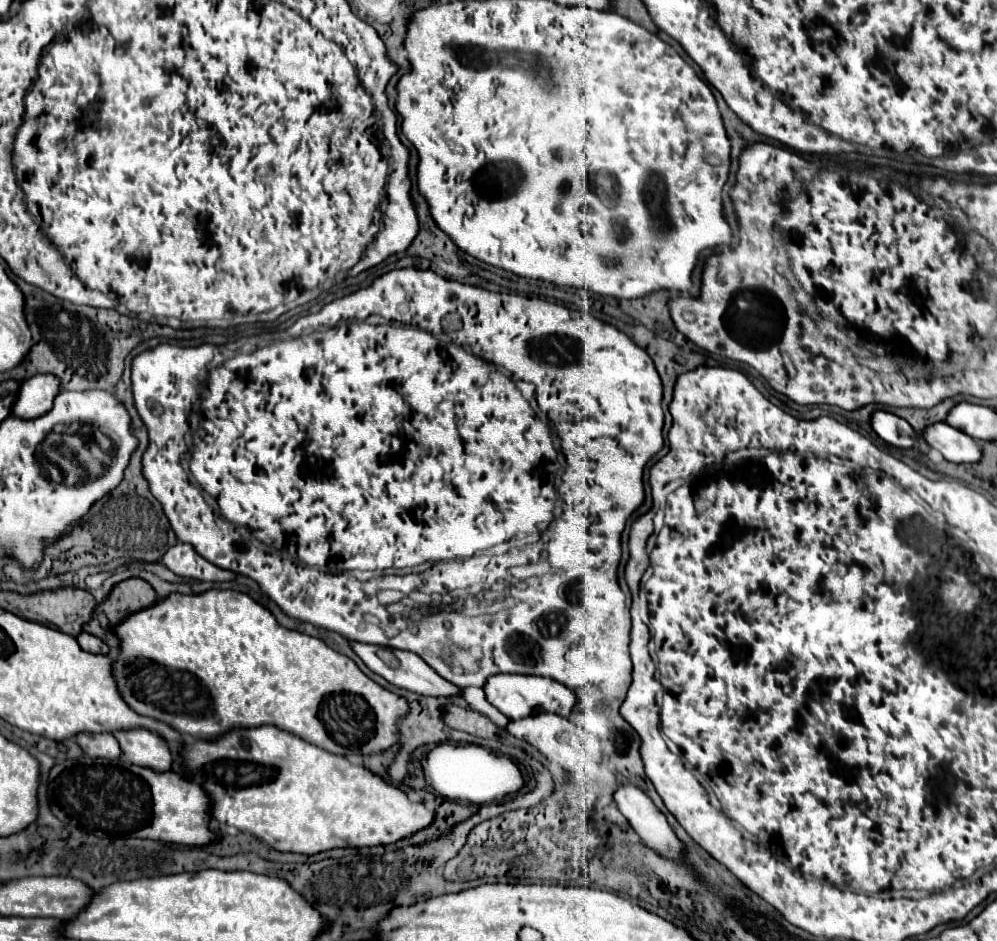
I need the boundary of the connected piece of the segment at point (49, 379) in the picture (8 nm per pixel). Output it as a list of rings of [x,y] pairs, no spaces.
[[[36,375],[22,383],[12,413],[20,419],[36,419],[52,409],[52,399],[58,395],[58,379],[54,375]]]

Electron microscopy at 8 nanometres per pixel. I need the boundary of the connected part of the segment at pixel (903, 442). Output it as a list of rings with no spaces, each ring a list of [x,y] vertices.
[[[886,411],[872,413],[870,425],[878,433],[880,439],[884,439],[886,443],[890,443],[894,447],[908,449],[914,443],[914,429],[904,419],[896,417],[892,413],[886,413]]]

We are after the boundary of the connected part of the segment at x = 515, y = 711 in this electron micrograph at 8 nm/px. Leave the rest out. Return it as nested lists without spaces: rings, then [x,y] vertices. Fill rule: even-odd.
[[[506,673],[506,675],[492,675],[484,685],[484,693],[486,693],[488,703],[492,703],[508,719],[516,721],[516,719],[530,717],[536,711],[554,713],[554,693],[574,693],[574,691],[564,687],[562,683],[556,683],[554,679],[548,679],[548,677]]]

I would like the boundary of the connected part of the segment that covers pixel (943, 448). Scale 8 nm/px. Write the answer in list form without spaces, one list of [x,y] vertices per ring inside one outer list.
[[[932,423],[922,431],[928,447],[938,449],[946,461],[952,463],[976,463],[980,461],[980,447],[962,431],[950,427],[948,423]]]

